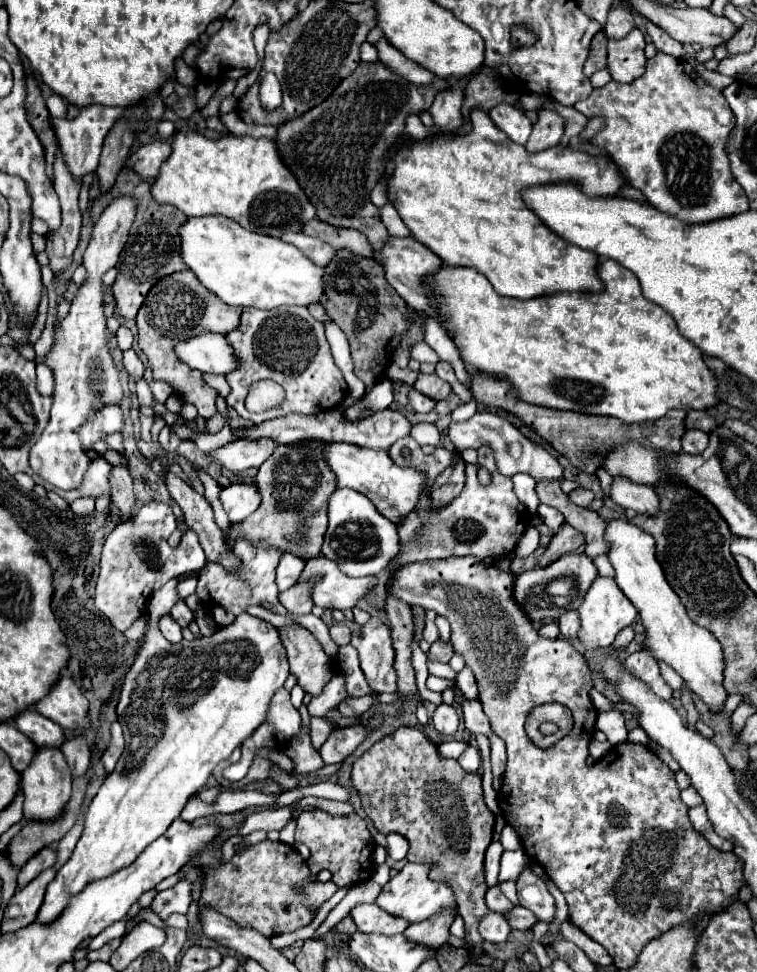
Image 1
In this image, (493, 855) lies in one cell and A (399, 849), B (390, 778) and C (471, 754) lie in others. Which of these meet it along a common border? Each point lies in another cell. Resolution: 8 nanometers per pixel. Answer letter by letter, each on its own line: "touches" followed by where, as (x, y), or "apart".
A: apart
B: touches (483, 865)
C: apart

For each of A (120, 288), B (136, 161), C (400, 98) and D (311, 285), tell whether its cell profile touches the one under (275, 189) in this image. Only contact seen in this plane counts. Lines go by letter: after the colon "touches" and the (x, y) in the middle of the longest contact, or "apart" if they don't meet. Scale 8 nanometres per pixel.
A: touches (164, 203)
B: touches (162, 161)
C: touches (294, 178)
D: touches (236, 222)

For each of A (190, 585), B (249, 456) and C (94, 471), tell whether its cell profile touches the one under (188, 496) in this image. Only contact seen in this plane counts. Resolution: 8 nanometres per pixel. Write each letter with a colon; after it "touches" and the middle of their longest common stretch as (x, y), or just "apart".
A: apart
B: apart
C: apart

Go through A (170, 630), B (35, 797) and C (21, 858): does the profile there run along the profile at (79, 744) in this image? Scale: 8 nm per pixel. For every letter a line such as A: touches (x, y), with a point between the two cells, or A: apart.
A: apart
B: touches (66, 762)
C: touches (86, 771)

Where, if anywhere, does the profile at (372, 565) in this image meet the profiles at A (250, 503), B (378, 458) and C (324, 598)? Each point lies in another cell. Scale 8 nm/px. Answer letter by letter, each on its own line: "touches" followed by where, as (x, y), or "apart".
A: apart
B: touches (370, 500)
C: touches (344, 572)

